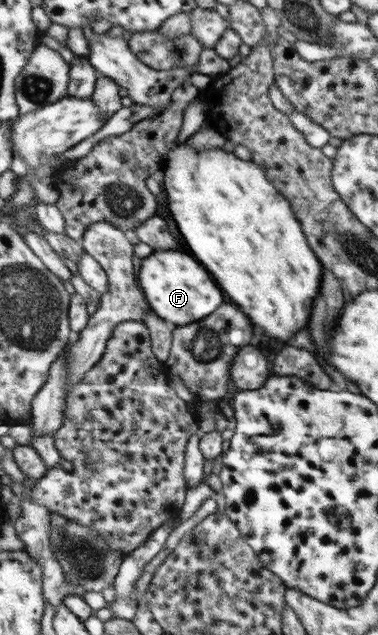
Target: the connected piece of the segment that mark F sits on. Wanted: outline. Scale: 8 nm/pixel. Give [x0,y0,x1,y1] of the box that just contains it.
[139,249,226,327]

